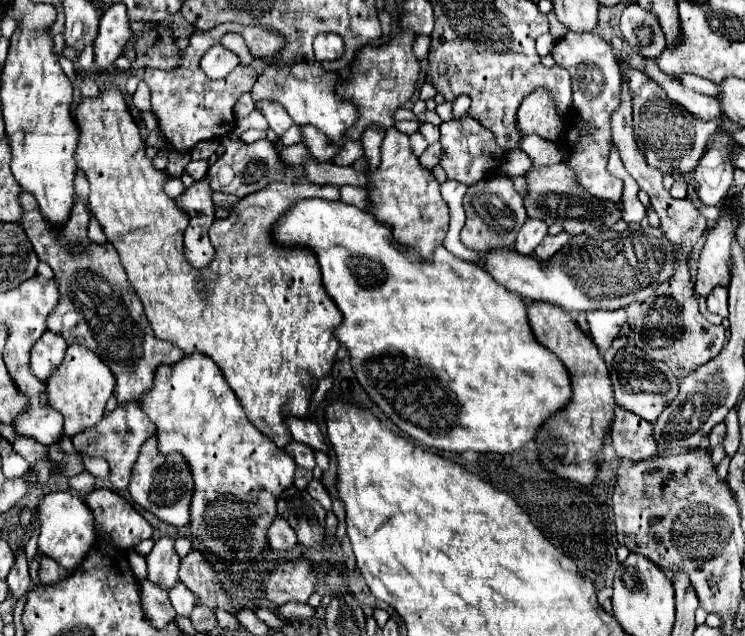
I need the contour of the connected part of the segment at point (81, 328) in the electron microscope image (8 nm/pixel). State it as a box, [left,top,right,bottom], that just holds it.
[20,192,184,402]

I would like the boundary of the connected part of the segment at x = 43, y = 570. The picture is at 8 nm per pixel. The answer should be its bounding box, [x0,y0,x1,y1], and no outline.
[40,556,68,584]

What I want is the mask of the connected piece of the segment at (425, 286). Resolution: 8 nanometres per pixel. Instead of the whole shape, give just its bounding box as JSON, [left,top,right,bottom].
[274,200,572,454]

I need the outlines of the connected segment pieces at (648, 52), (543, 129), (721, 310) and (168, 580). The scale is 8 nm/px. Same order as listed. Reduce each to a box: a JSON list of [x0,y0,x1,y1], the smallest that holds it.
[[620,2,666,58],[518,88,566,142],[708,286,728,318],[146,536,180,590]]

